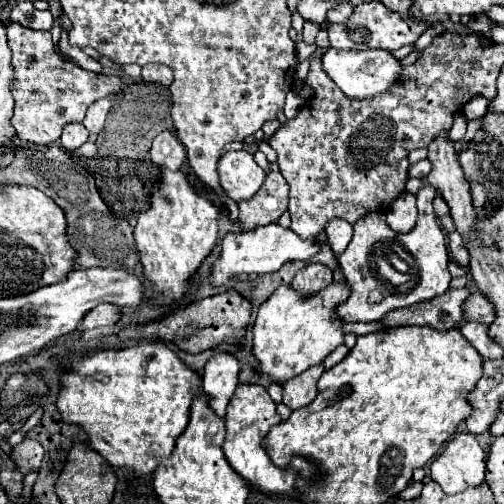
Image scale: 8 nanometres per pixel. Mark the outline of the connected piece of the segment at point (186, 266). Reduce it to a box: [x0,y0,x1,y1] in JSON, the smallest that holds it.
[135,167,219,305]

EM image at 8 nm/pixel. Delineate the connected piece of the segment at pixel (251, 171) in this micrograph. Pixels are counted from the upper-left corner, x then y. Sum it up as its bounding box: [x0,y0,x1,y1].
[219,151,265,201]

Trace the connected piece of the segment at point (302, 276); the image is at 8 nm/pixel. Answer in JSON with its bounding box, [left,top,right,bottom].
[291,263,333,299]

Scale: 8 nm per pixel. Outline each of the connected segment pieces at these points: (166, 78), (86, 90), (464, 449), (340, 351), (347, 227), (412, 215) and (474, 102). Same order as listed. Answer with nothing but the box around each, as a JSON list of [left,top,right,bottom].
[[141,65,173,87],[7,23,121,145],[431,435,485,495],[323,345,349,369],[325,219,353,259],[387,193,417,233],[463,95,489,119]]

